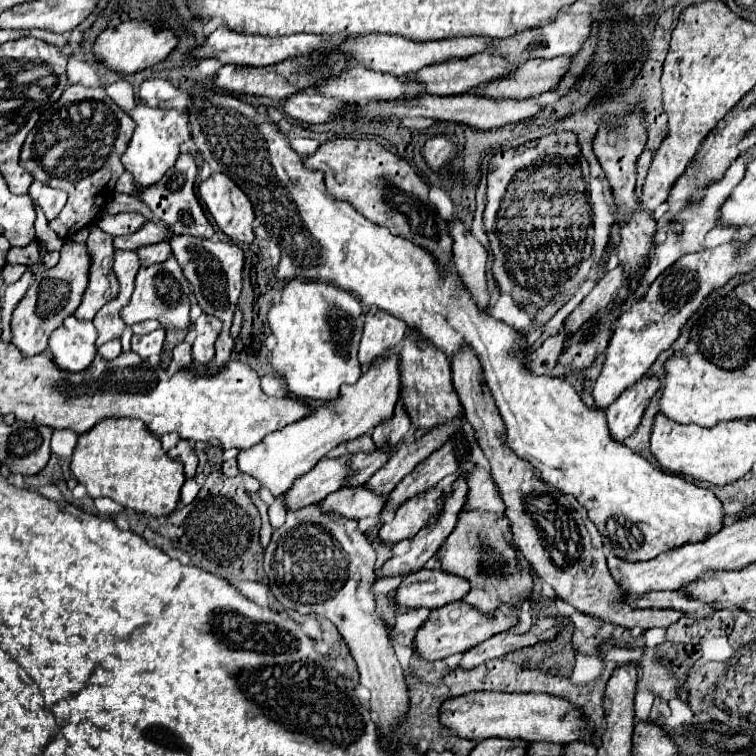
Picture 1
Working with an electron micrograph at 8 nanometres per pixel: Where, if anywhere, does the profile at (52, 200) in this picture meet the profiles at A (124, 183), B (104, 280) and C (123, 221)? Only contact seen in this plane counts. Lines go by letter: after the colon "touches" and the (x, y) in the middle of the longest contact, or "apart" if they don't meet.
A: apart
B: apart
C: apart

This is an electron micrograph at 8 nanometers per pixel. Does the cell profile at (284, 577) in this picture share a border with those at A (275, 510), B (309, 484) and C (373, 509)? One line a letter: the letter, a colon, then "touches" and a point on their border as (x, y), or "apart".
A: touches (284, 522)
B: touches (300, 508)
C: touches (334, 513)

